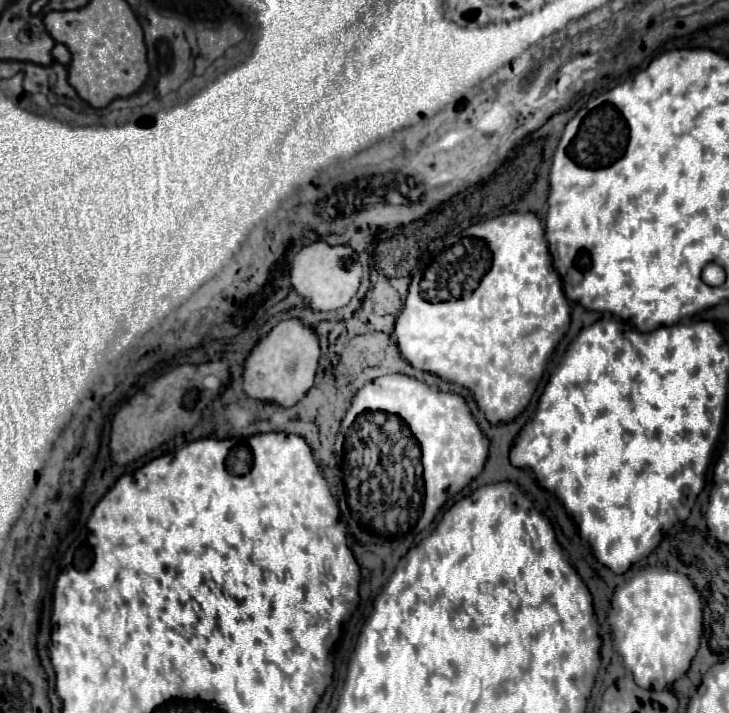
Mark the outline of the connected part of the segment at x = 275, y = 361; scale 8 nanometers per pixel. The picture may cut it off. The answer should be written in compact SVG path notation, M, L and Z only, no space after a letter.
M300 319L280 321L266 337L258 341L244 365L244 391L262 401L274 401L282 407L292 407L300 401L314 383L314 373L320 359L320 341L312 327Z

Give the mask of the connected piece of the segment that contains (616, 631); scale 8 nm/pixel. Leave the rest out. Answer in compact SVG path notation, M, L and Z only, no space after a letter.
M650 567L648 573L636 573L628 583L616 589L612 597L612 607L608 613L608 623L612 627L614 649L622 655L624 665L632 671L634 681L644 689L664 689L680 679L688 669L698 651L702 637L702 597L696 591L690 577L666 567Z

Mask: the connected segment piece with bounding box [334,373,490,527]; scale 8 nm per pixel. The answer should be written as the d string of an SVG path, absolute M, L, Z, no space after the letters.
M392 373L368 381L356 393L346 417L341 421L339 437L334 445L338 466L342 459L343 437L346 437L354 419L366 409L398 413L398 417L406 417L406 421L410 421L410 429L414 429L414 437L418 437L418 443L422 445L422 465L426 473L426 509L422 513L422 521L426 521L428 527L428 523L432 523L438 513L436 509L440 509L448 497L460 493L476 475L480 475L488 459L490 439L478 427L462 395L438 391L404 373Z

